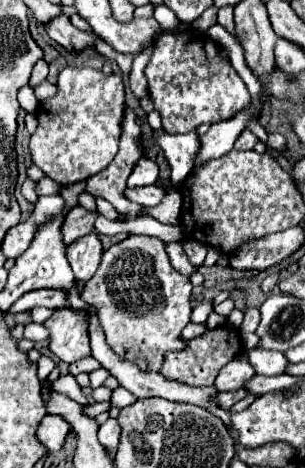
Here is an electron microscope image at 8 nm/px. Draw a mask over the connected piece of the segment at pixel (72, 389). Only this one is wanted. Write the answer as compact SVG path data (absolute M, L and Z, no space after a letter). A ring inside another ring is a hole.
M61 375L57 381L53 381L53 389L57 389L57 393L65 393L69 399L79 401L81 405L87 405L87 399L81 393L81 387L77 387L77 381L71 375Z

